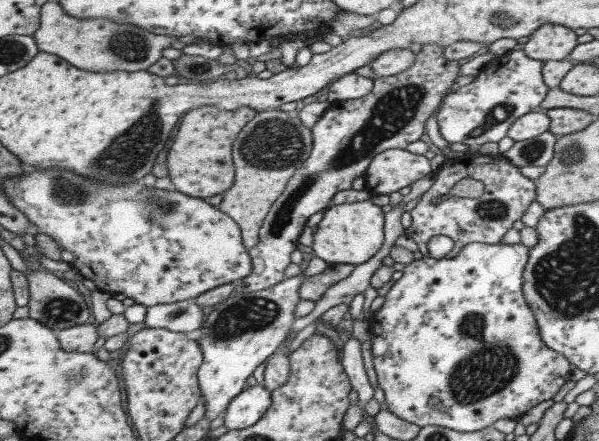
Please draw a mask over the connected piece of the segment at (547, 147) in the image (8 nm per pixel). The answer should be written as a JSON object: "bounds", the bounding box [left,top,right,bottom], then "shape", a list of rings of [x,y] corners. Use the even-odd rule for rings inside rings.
{"bounds":[502,131,556,167],"shape":[[[545,131],[536,137],[515,141],[512,147],[502,153],[510,164],[517,167],[526,165],[546,165],[553,158],[553,145],[556,136]]]}

